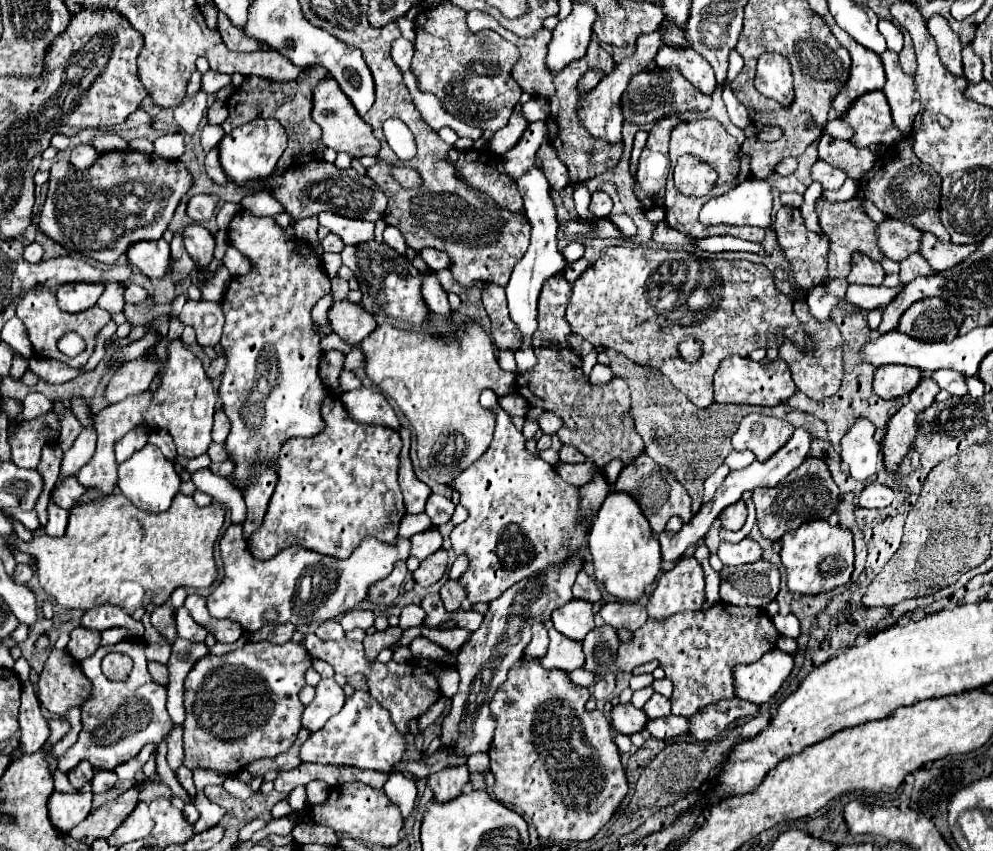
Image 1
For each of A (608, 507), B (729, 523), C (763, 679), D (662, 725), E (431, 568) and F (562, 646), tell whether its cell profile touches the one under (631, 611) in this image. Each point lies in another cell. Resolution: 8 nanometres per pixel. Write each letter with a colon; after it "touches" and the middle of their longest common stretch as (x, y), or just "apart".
A: touches (626, 601)
B: apart
C: apart
D: apart
E: apart
F: apart

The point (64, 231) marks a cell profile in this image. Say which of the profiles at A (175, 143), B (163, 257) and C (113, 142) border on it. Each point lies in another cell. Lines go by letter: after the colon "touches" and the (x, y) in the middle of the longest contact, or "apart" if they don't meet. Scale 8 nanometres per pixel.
A: touches (164, 157)
B: touches (142, 240)
C: touches (114, 150)

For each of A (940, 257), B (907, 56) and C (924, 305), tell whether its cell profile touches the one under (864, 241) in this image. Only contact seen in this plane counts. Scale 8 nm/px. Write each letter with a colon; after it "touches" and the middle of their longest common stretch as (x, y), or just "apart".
A: apart
B: apart
C: apart

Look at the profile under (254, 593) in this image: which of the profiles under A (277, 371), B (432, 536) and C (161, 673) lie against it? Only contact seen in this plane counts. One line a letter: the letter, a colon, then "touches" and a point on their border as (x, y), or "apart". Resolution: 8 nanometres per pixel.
A: touches (242, 532)
B: touches (410, 547)
C: apart

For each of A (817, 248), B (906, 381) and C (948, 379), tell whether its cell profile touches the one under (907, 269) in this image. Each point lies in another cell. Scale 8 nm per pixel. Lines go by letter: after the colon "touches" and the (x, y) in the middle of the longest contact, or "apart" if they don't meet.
A: apart
B: apart
C: apart

